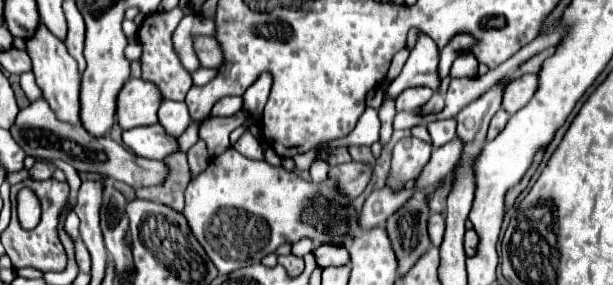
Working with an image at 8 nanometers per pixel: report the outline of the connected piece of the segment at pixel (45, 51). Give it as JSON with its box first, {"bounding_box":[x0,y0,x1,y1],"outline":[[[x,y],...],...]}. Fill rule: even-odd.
{"bounding_box":[27,25,81,125],"outline":[[[41,25],[39,33],[35,33],[31,41],[27,41],[27,53],[33,61],[33,73],[39,89],[43,91],[43,99],[47,99],[59,121],[65,121],[69,125],[81,125],[81,73],[77,69],[77,61],[69,55],[65,43],[61,43],[53,33],[45,29],[45,25]]]}

